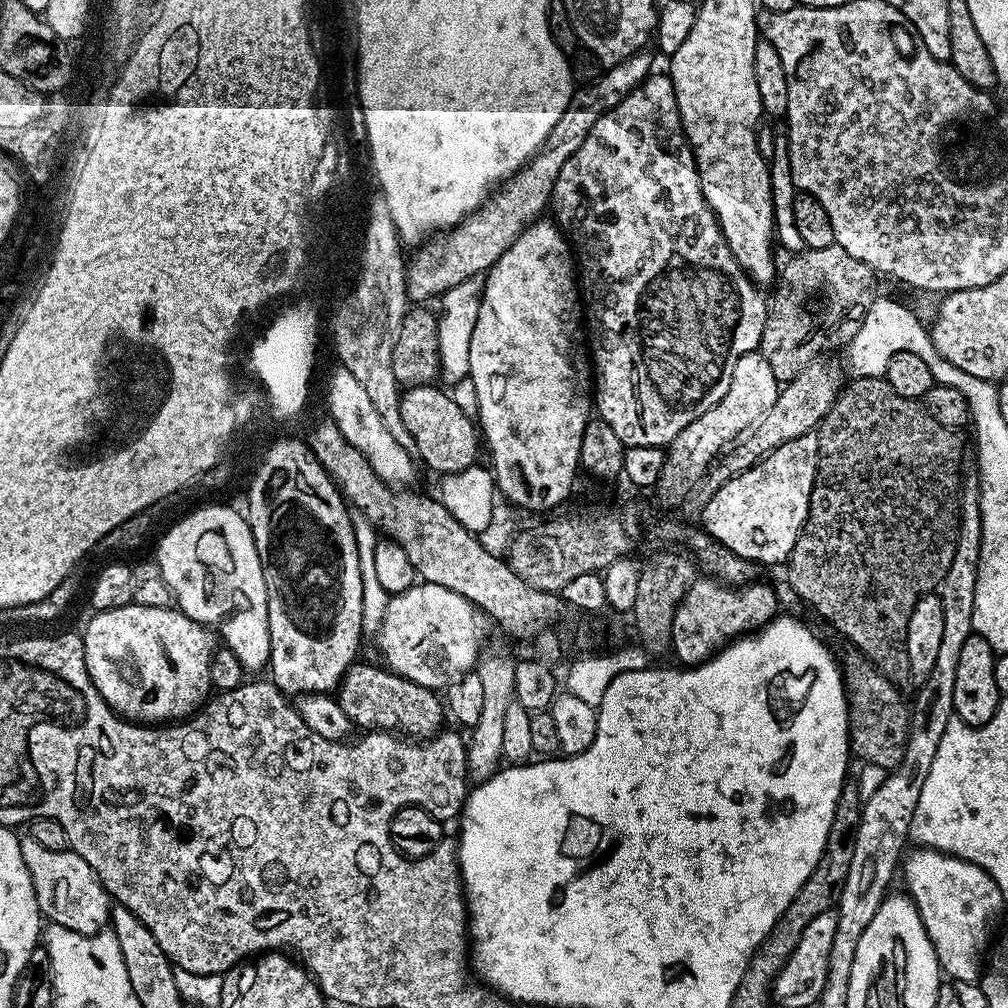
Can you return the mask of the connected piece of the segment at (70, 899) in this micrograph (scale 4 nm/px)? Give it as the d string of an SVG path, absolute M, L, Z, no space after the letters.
M31 839L23 845L23 850L26 876L41 913L53 924L65 925L75 932L95 933L100 924L96 911L103 906L106 893L89 864L77 852L50 850Z

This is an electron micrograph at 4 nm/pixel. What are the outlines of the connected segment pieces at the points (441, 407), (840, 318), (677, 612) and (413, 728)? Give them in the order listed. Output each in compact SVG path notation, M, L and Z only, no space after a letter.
M435 383L420 384L401 391L402 426L406 426L412 448L422 464L424 459L425 466L439 474L455 474L477 463L476 451L482 448L482 440L474 420L462 414L452 395L436 387Z
M831 244L830 246L822 246L821 248L805 248L804 251L798 252L787 257L788 261L783 261L782 267L778 272L778 279L775 281L774 289L776 293L770 296L770 303L768 304L768 317L764 323L762 330L762 338L760 339L760 347L758 351L764 355L766 362L770 362L770 370L774 370L774 378L781 382L787 382L797 376L799 372L803 372L806 368L811 368L817 363L816 360L828 347L833 344L834 347L843 349L851 342L855 334L859 330L861 322L863 322L864 315L870 310L870 306L874 297L877 295L876 280L878 280L877 273L872 271L870 266L866 266L866 262L858 262L858 258L850 258L850 254L846 254L846 250L842 250L842 246Z
M704 574L693 580L684 592L682 602L674 610L670 649L671 655L676 655L681 665L695 666L711 660L733 638L755 633L776 618L778 601L771 583L752 584L749 588L732 587L736 586Z
M357 662L341 680L336 699L351 723L363 731L397 732L416 742L437 735L445 727L445 701L441 697L439 700L433 689L418 686L418 682L410 682L405 676L378 666Z

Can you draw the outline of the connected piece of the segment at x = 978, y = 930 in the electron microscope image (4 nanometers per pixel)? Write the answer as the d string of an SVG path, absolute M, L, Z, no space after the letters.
M927 846L916 851L920 852L909 851L902 864L904 880L916 903L913 904L915 911L920 913L920 921L924 923L936 957L940 959L941 969L947 975L949 972L953 981L967 981L977 975L976 963L979 960L981 963L989 947L988 935L992 932L992 923L999 918L1000 911L1006 908L1002 890L990 873L970 860L949 856L946 852Z

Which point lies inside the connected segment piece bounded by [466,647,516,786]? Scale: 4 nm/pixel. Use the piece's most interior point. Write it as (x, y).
(496, 669)

